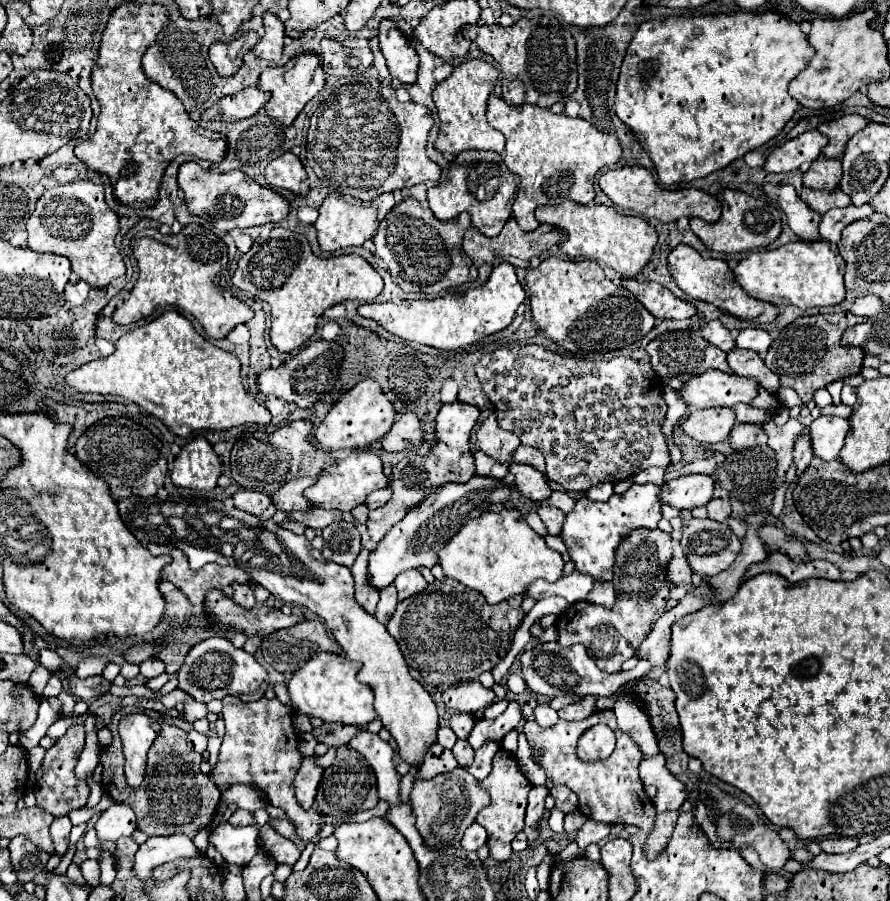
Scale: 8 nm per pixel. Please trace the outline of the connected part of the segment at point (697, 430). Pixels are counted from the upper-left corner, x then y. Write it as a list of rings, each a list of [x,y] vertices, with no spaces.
[[[714,407],[714,409],[694,409],[682,429],[688,437],[696,439],[702,445],[714,445],[728,439],[732,427],[736,423],[734,409]]]

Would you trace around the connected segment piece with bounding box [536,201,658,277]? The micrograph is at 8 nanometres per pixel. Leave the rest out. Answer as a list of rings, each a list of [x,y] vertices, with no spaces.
[[[564,201],[558,207],[538,207],[536,219],[568,233],[568,241],[564,241],[560,249],[570,259],[590,259],[624,277],[636,277],[650,263],[652,251],[658,243],[658,233],[646,219],[622,217],[612,207],[604,205],[578,205],[574,201]]]

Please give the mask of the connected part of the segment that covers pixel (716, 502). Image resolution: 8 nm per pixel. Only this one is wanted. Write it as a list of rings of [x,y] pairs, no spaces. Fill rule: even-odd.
[[[712,499],[706,505],[706,508],[708,517],[714,521],[726,521],[732,513],[731,504],[728,499]],[[724,505],[726,505],[726,509],[724,509]]]

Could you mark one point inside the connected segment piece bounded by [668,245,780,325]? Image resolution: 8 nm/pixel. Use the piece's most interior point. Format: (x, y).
(711, 280)

